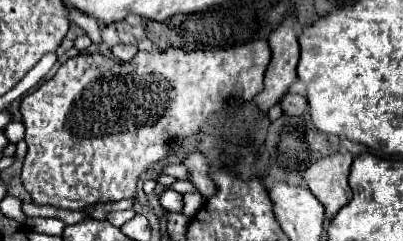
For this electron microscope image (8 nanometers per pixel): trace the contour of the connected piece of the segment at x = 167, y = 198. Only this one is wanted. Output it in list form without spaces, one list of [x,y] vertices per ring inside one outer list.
[[[167,189],[161,197],[159,197],[161,205],[167,209],[167,211],[173,211],[173,213],[183,213],[183,195],[173,191],[173,189]]]

